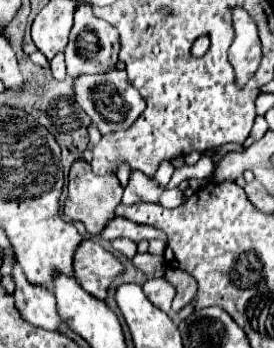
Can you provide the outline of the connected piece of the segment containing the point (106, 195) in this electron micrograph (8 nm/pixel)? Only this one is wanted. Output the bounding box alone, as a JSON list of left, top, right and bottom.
[64,159,122,235]

